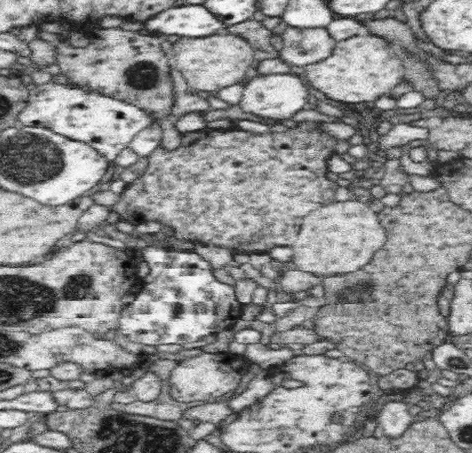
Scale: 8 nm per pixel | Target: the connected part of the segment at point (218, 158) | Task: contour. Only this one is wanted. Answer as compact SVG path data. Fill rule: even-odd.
M302 121L298 122L296 127L289 124L288 131L284 133L250 133L232 127L178 134L181 136L180 145L176 149L167 150L160 143L147 156L148 165L143 175L129 183L120 193L120 199L109 207L120 220L134 226L156 221L172 231L169 240L174 237L172 241L176 245L182 246L184 241L192 241L193 244L200 243L251 254L267 252L272 247L292 247L296 232L299 230L300 219L307 215L308 211L335 202L335 191L339 186L336 181L326 178L326 173L329 171L327 162L335 153L338 138L326 133L320 121ZM230 199L232 199L230 209L218 209L224 205L224 201Z

